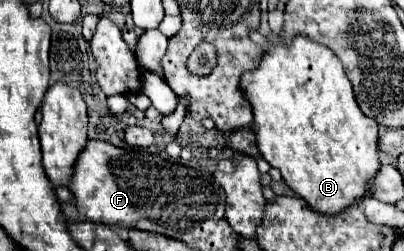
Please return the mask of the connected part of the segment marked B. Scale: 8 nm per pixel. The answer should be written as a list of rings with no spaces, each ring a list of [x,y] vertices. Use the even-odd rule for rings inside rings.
[[[267,34],[267,48],[261,54],[255,70],[243,72],[241,90],[253,108],[253,128],[259,154],[279,168],[283,180],[295,190],[307,204],[319,212],[341,212],[349,204],[355,204],[367,194],[367,182],[379,170],[377,132],[379,124],[369,120],[357,106],[353,84],[347,78],[341,60],[323,44],[311,42],[311,38],[297,34],[289,44],[275,34]]]

